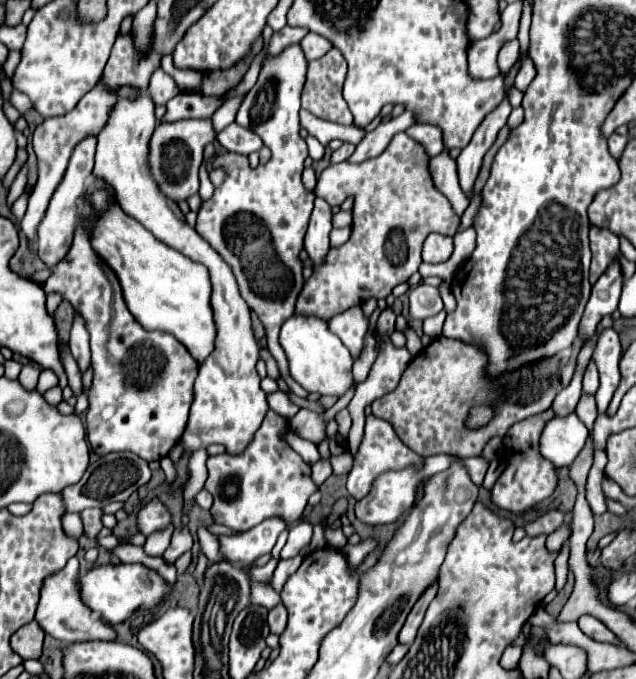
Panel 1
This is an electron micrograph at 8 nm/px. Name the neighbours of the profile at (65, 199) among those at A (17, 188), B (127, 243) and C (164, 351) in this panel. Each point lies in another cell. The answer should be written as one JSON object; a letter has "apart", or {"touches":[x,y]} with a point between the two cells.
{"A":"apart","B":{"touches":[76,216]},"C":{"touches":[69,249]}}

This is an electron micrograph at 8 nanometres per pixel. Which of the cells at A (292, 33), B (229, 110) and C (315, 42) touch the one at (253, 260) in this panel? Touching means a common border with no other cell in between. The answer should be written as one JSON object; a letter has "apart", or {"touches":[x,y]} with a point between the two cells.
{"A":{"touches":[281,52]},"B":{"touches":[238,108]},"C":{"touches":[303,53]}}

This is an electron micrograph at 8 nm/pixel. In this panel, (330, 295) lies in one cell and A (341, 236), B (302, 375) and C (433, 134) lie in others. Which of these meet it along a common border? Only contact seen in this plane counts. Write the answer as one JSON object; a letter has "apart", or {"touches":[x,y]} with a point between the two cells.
{"A":{"touches":[345,241]},"B":{"touches":[312,315]},"C":{"touches":[417,143]}}

